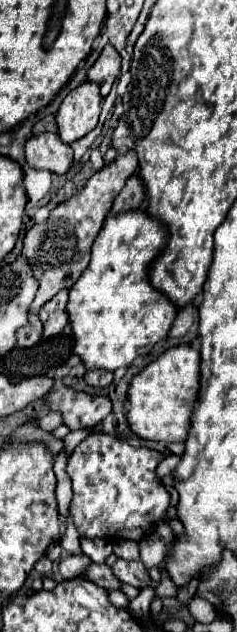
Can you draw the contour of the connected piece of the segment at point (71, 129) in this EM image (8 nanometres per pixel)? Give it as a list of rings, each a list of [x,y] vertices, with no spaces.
[[[85,81],[63,99],[57,111],[59,137],[65,143],[73,143],[95,129],[101,113],[99,85]]]

